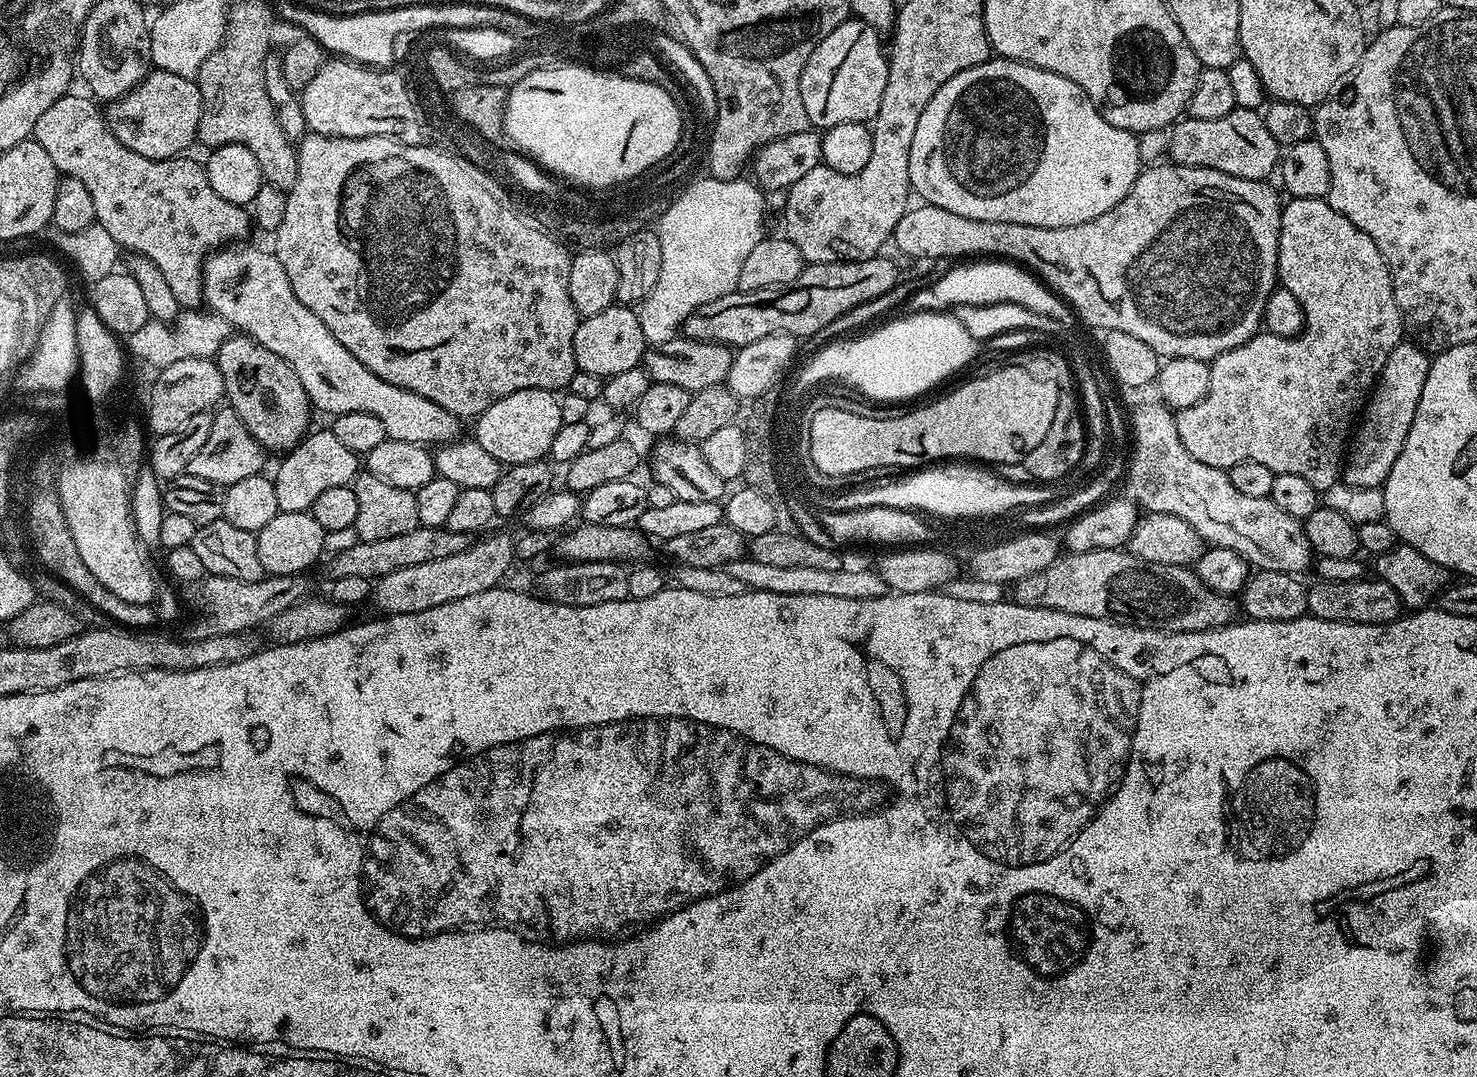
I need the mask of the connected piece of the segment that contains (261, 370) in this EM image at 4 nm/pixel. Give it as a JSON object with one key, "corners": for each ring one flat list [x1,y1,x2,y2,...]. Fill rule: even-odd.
{"corners":[[233,334,222,342,215,357,218,370,224,379,227,407,233,408,242,418,246,430,269,453,289,452,310,431,314,409,298,374,274,350,266,350,251,336]]}

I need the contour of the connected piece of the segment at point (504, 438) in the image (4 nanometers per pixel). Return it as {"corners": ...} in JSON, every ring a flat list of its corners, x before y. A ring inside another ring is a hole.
{"corners":[[541,388,518,390,514,394,506,394,506,398,498,398,494,406,475,417,474,424,474,438,478,446,494,454,494,458,504,466,545,459,550,450,550,442,554,442,554,434,558,434,564,425,557,393]]}

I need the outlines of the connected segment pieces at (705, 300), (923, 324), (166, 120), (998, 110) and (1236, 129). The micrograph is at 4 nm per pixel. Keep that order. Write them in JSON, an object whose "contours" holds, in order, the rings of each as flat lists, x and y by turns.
{"contours":[[[744,179,696,180,661,214,662,270,658,270,654,290,638,308,642,334,649,345,670,342,694,310,737,291,742,262,766,235,765,193,751,179]],[[926,311,905,317,905,320,892,320,889,324,874,329,869,336,853,339,852,343,856,348,852,347,852,360,844,357,849,371,852,372,852,380,856,380,860,388,872,393,873,400,915,401,915,396,930,391,935,384,942,383,959,368,966,367,976,356,978,342,966,330,966,326,956,320,955,315,945,314,943,311]],[[159,70,149,71,142,83,131,88,119,100,111,101,106,108,108,129,116,135,118,142,122,142,122,146,142,154,142,158,150,158,151,160,171,160,187,153,184,151,192,143,194,145,197,143,196,131,198,130,201,114,202,98,200,97,200,88,195,79]],[[989,58,985,64,962,70,962,74,954,74,954,78,943,84,934,98,930,98,926,110,922,110,922,118,918,118,918,130,914,130,914,142,910,142,911,191,915,195,917,192,925,204,950,210,950,214,962,214,962,218,978,218,978,222,1022,222,1026,226,1043,228,1078,226,1082,222,1098,218,1098,214,1106,214,1106,210,1118,206,1118,202,1130,194,1142,171,1136,138,1137,133,1127,132,1106,122,1094,101,1077,84,1070,82,1070,78,1062,78,1032,64,1019,64,1017,60]],[[1235,108,1234,111,1222,118,1206,118,1205,120,1184,118,1171,125,1168,156,1171,163,1174,164,1218,170,1222,174,1230,174,1234,178,1242,178,1243,180,1267,181,1268,175,1271,172,1273,175,1277,171,1282,159,1282,146,1276,141,1274,134,1270,134,1267,119,1257,109]]]}

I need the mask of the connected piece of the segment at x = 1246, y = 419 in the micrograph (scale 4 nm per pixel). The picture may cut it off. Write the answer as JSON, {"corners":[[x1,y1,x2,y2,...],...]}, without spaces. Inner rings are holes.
{"corners":[[1291,197,1280,209,1280,237,1278,238,1278,280,1298,302,1302,302,1304,311,1304,328,1297,336,1282,338,1269,332,1261,331,1255,339,1250,339,1234,350,1226,350,1226,354,1218,354,1212,361,1210,370,1210,390,1206,390,1206,398,1202,402,1194,402,1194,406,1186,406,1175,413,1178,436,1182,444,1198,462,1206,462,1206,466,1214,466,1227,470,1234,462,1262,462,1262,466,1270,466,1276,474,1298,474,1310,482,1316,491,1323,494,1338,483,1342,476,1342,465,1346,459,1346,449,1350,444,1350,433,1361,415,1362,409,1376,382,1380,378,1382,366,1386,366,1386,358,1390,358,1390,350,1402,342,1402,321,1400,308,1396,305,1392,289,1392,275,1374,242,1354,222,1347,220,1334,206,1330,206,1324,198]]}

